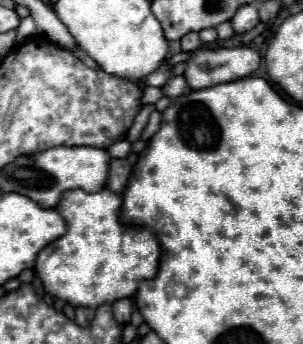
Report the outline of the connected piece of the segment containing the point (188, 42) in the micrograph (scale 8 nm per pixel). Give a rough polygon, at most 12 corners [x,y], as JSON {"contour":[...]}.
{"contour":[[198,33],[180,39],[182,51],[192,53],[202,45]]}

